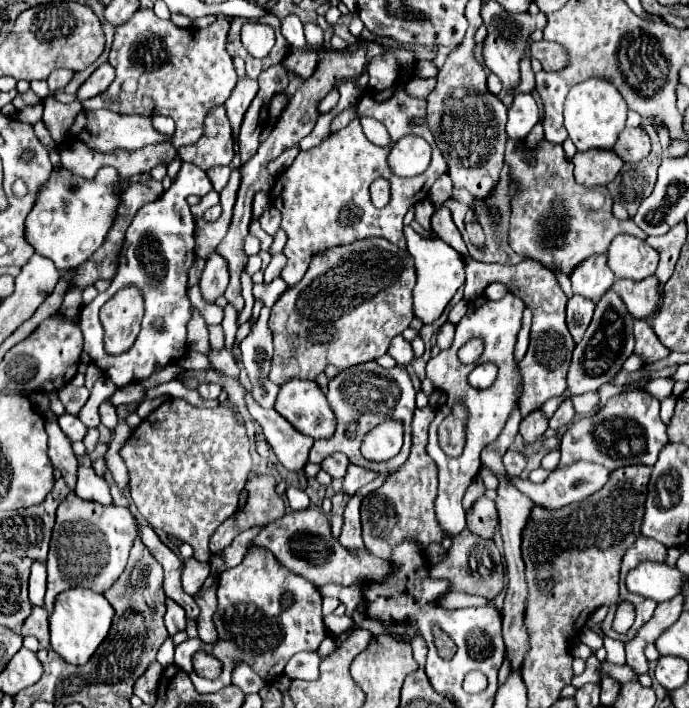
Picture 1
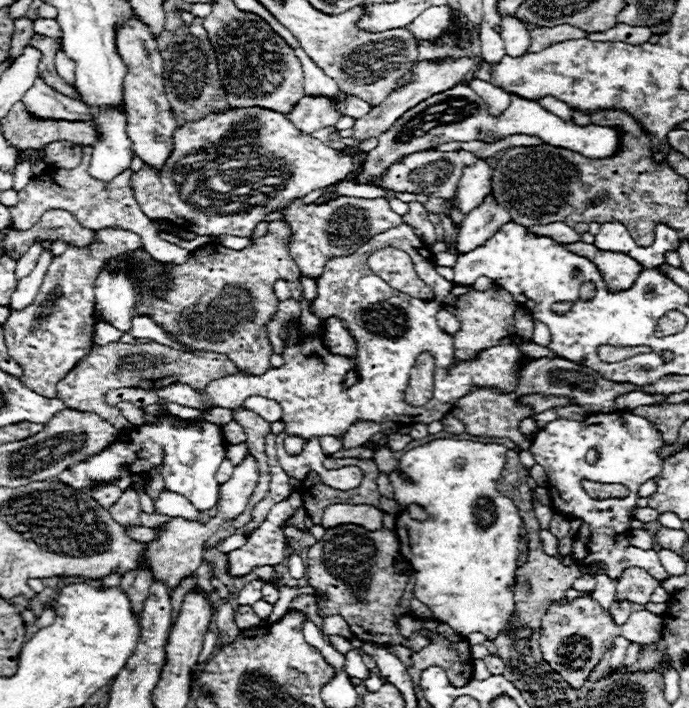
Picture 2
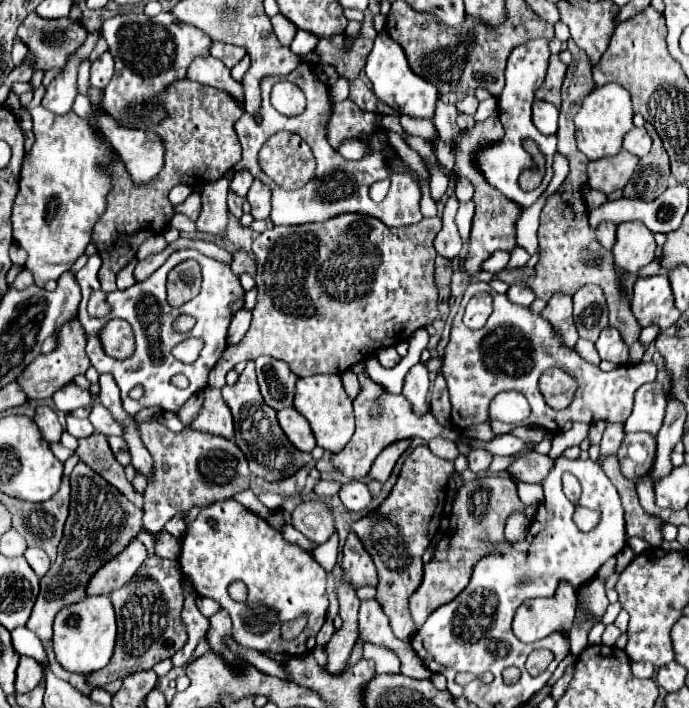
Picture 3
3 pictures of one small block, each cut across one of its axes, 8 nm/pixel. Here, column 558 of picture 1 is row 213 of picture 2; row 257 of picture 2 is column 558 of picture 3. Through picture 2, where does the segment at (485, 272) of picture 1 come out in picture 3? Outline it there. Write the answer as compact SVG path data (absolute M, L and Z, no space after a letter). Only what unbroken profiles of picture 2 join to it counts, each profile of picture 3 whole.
M552 294L546 308L540 312L554 328L554 332L560 336L562 344L568 348L574 348L578 342L578 332L572 322L572 296L566 294Z

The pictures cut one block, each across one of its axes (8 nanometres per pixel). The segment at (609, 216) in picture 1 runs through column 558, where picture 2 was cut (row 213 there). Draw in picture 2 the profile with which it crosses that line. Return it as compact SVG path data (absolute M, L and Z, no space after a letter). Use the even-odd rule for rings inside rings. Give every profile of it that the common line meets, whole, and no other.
M258 106L226 108L220 112L212 112L194 124L180 126L174 132L174 152L166 160L162 172L156 176L150 166L144 166L132 176L130 184L142 212L148 218L168 220L198 236L232 234L246 238L252 234L256 224L264 220L266 214L282 210L296 198L302 198L318 188L336 184L350 170L358 170L360 164L362 158L356 164L352 164L346 156L340 158L334 148L324 146L310 134L300 132L280 112ZM240 166L268 170L268 174L262 174L266 176L266 184L248 184L244 188L246 192L238 196L240 202L236 214L216 214L214 194L208 194L204 182L214 174L240 170ZM268 176L282 178L282 184L268 188L268 184L272 184L272 178Z

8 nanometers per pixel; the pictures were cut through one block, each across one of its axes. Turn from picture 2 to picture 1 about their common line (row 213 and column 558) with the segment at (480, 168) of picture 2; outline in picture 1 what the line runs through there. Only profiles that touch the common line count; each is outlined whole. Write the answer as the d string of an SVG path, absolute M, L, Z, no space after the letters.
M632 390L632 392L608 398L608 402L596 414L576 420L564 432L560 440L562 458L558 462L558 468L570 466L582 460L602 464L610 472L622 466L632 466L632 464L654 466L666 442L668 442L666 424L660 418L658 400L644 390Z

